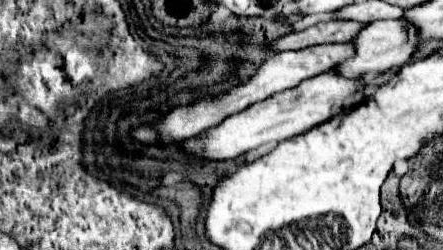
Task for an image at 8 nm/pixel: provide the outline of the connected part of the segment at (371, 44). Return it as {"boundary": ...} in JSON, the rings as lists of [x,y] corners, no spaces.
{"boundary":[[[395,19],[395,21],[373,21],[369,23],[357,39],[353,39],[355,43],[355,57],[351,57],[351,61],[343,61],[343,65],[337,67],[339,73],[343,73],[343,77],[365,77],[365,75],[381,75],[393,67],[401,67],[405,65],[413,53],[419,49],[421,41],[425,37],[419,33],[419,29],[407,21],[407,19]]]}

